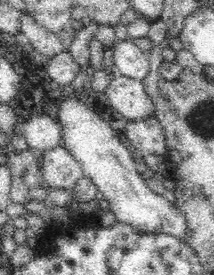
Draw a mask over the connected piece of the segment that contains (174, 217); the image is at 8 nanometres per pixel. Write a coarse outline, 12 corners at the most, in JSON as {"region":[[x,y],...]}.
{"region":[[79,97],[60,103],[65,149],[117,222],[183,240],[187,219],[151,191],[135,152]]}

